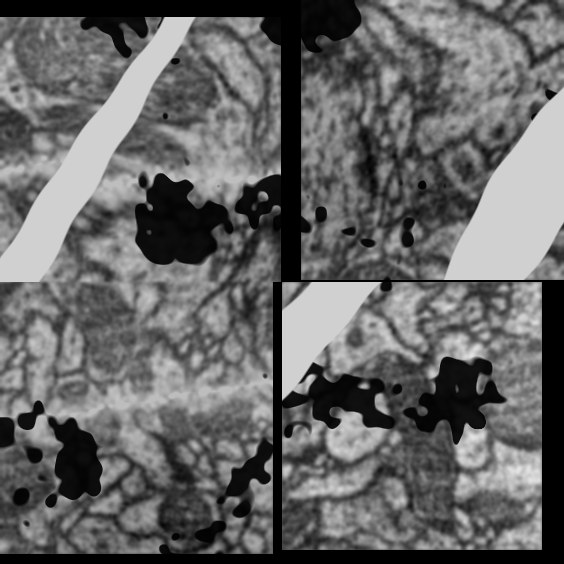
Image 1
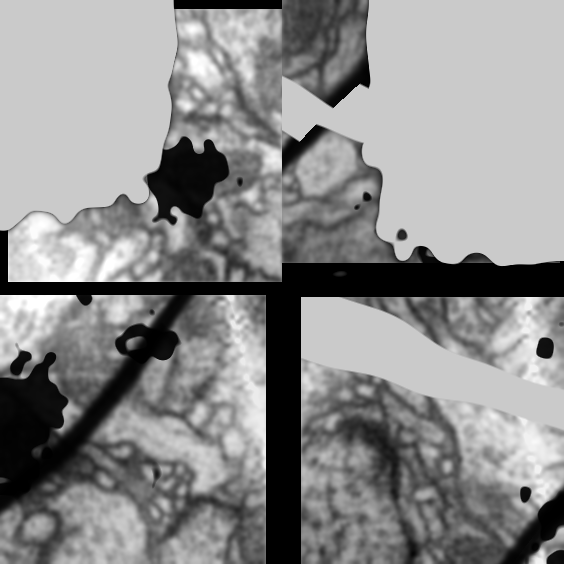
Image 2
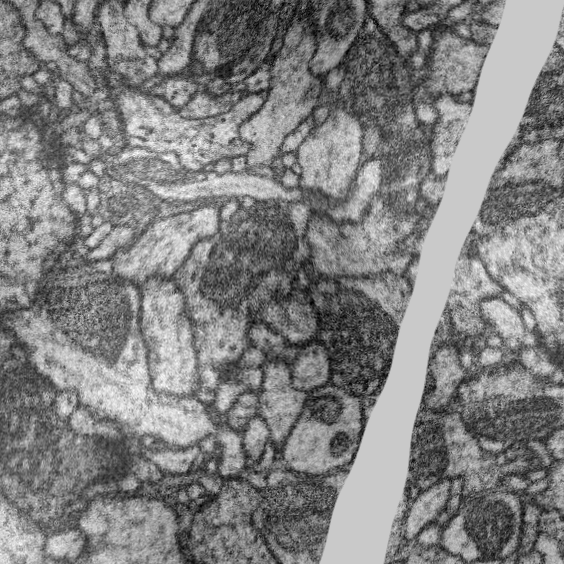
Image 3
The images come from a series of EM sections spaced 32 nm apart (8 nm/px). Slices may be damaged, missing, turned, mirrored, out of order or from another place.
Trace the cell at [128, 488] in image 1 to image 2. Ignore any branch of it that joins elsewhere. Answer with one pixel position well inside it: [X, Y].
[151, 258]

